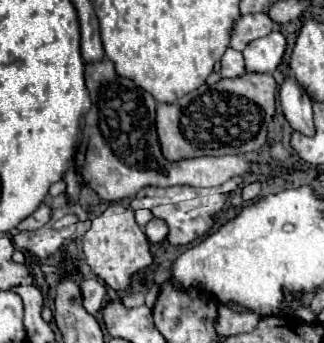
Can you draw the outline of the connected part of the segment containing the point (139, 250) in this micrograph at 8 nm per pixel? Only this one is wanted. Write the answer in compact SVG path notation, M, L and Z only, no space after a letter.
M110 205L100 217L92 219L92 227L82 237L82 251L92 273L100 277L106 285L110 285L114 291L128 289L130 277L134 273L148 269L152 263L150 243L144 231L138 227L134 219L134 211L122 205Z

